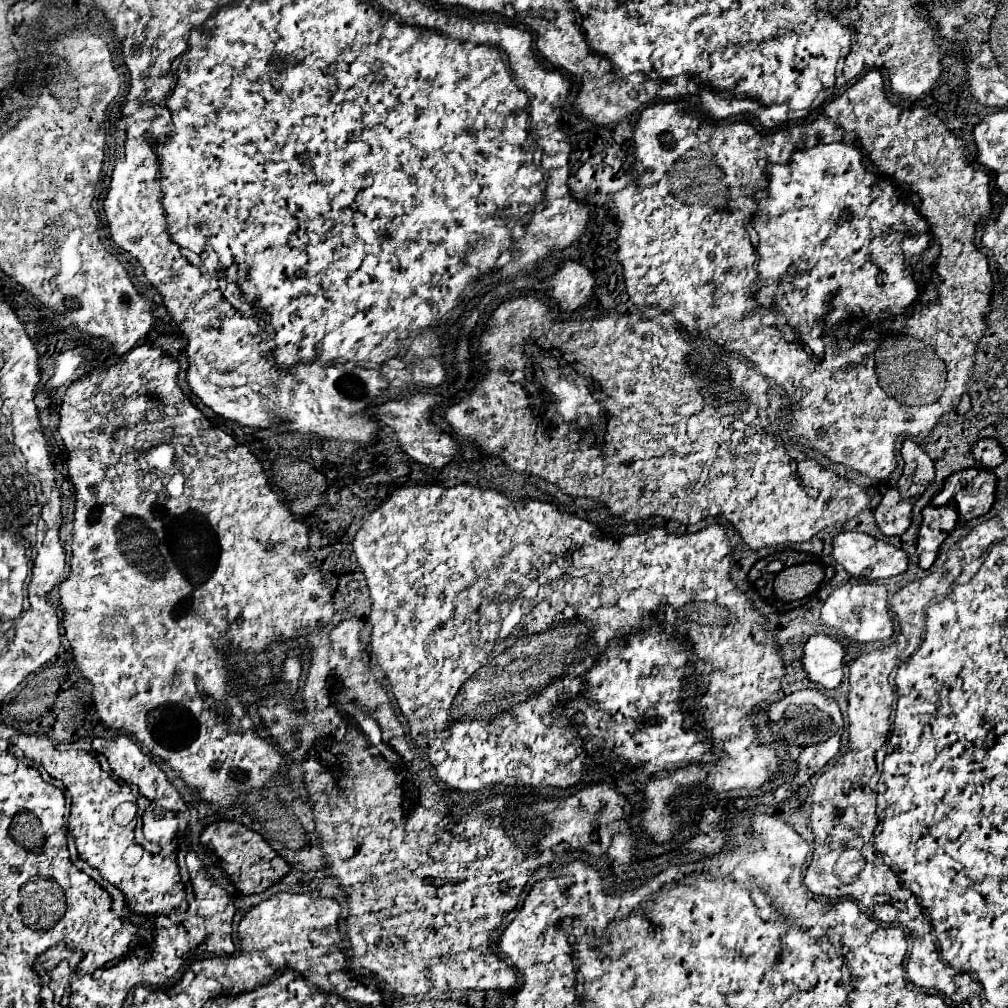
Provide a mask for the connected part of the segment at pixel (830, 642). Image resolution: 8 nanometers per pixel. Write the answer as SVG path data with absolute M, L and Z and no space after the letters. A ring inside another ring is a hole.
M817 634L803 642L801 668L811 682L837 688L843 680L843 654L843 644L837 638Z

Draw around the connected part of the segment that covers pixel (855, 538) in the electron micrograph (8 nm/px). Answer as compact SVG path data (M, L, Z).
M839 532L833 538L833 550L831 558L841 564L849 574L865 578L865 580L879 580L879 578L889 578L895 574L903 574L907 570L907 554L901 548L895 548L893 544L887 544L883 540L877 540L873 536L867 536L863 532Z

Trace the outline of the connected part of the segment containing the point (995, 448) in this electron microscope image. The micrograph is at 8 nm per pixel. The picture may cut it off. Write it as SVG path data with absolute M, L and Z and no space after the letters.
M983 438L983 440L979 440L979 442L973 444L973 448L971 448L971 458L973 458L977 464L981 464L981 468L991 470L991 468L995 468L995 466L999 466L999 464L1003 462L1003 450L1001 450L1001 446L997 444L997 440L993 440L993 438Z

